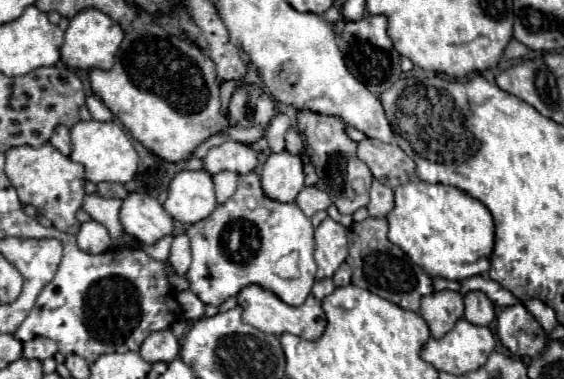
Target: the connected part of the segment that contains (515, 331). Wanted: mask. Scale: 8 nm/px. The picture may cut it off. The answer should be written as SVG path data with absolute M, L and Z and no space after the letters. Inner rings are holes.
M524 305L504 307L498 313L496 321L498 321L496 333L502 345L518 357L534 357L548 343L548 333L526 311Z

